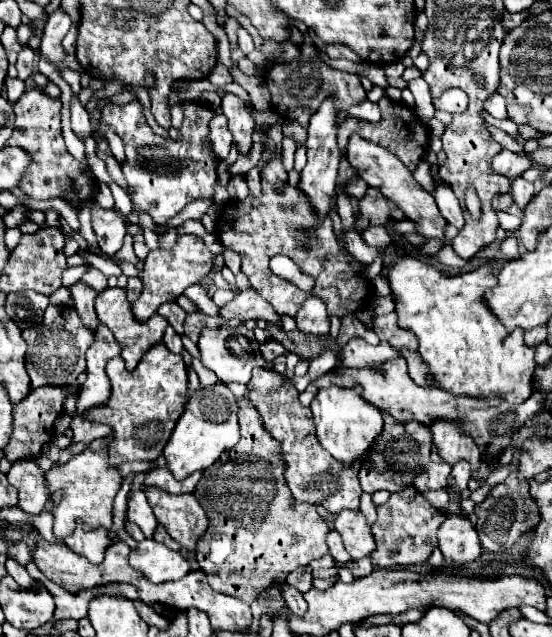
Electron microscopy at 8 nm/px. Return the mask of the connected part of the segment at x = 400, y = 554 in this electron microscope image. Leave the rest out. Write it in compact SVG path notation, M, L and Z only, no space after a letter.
M407 486L391 494L391 498L385 504L377 506L377 520L371 526L371 534L377 544L375 552L371 554L373 566L395 568L395 566L413 566L427 562L431 552L435 550L435 534L445 518L447 518L445 512L433 508L427 502L427 498L413 486Z

